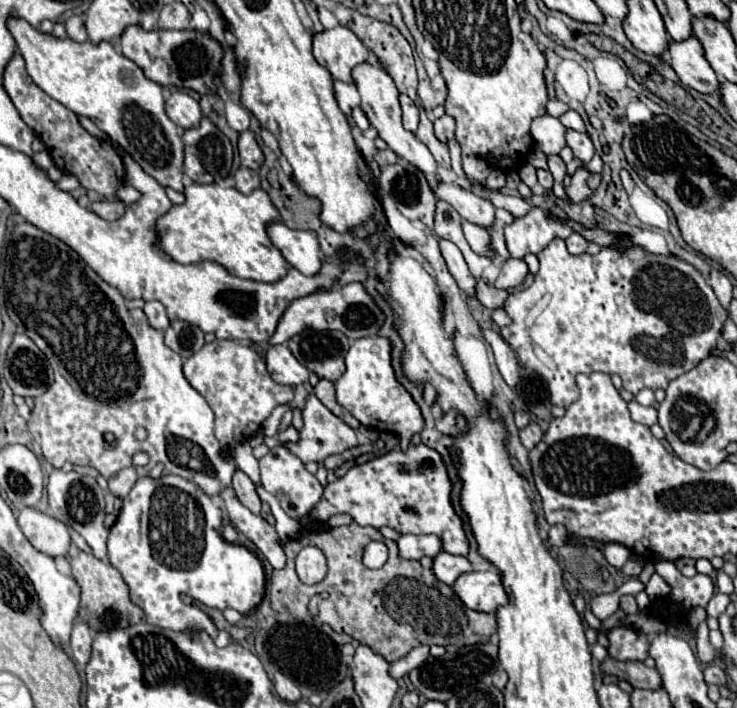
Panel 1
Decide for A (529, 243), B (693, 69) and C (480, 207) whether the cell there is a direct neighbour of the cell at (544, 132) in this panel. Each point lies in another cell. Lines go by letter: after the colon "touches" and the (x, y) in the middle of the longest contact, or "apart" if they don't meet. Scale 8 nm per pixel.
A: apart
B: apart
C: apart

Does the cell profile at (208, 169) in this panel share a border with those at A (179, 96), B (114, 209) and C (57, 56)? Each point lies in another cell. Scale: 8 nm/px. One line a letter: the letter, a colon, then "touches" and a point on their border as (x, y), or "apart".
A: touches (194, 126)
B: apart
C: touches (183, 154)

